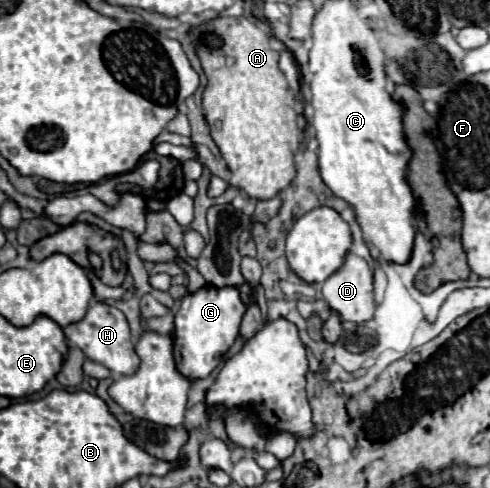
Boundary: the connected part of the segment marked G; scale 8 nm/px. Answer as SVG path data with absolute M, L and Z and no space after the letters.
M206 285L196 293L188 293L176 313L176 329L172 334L173 354L178 371L186 379L208 377L224 359L240 331L240 321L246 305L240 301L236 287Z

